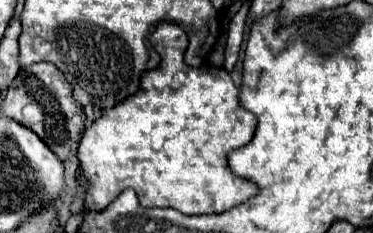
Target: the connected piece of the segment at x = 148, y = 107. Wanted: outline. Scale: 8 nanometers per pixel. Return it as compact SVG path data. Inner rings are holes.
M158 24L158 28L150 34L150 44L160 54L160 66L146 70L140 76L138 92L114 108L104 110L104 114L94 120L90 128L86 128L78 144L80 170L88 180L86 208L102 210L126 188L132 188L138 194L140 204L146 208L174 208L182 214L218 214L242 204L256 194L256 186L228 170L226 152L246 146L252 140L256 120L240 106L238 88L234 86L230 74L216 66L186 66L186 32L178 24Z

